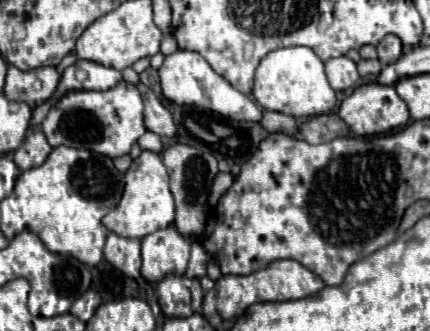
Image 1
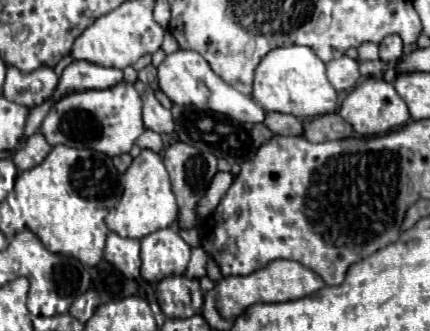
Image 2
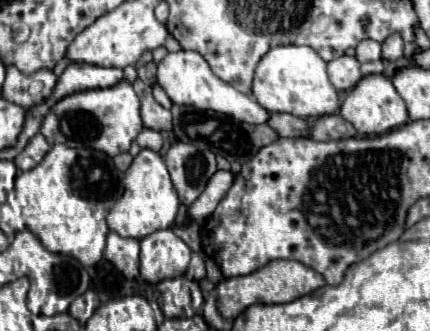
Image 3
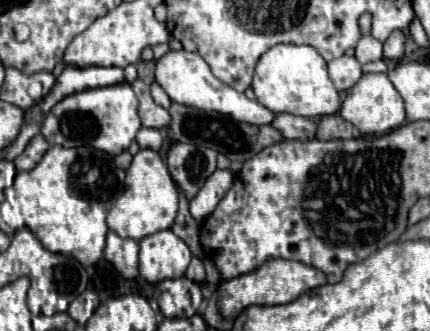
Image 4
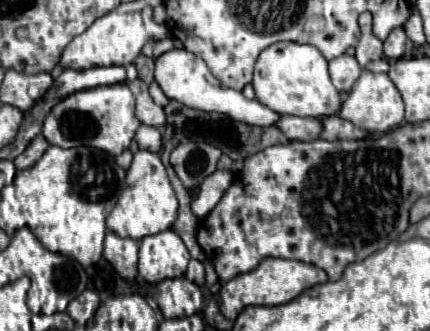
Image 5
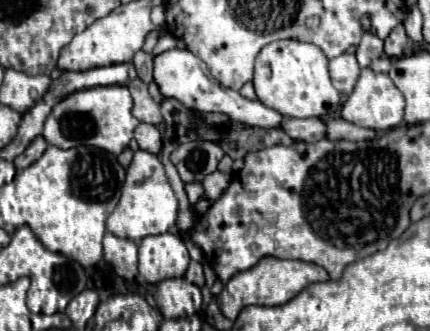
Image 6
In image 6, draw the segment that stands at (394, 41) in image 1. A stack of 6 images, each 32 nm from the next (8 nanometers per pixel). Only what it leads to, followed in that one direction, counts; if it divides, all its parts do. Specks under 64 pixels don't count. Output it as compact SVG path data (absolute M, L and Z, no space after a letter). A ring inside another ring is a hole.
M398 24L398 26L390 32L390 36L384 40L384 52L386 52L390 58L400 58L402 52L404 52L406 42L408 42L408 36L406 36L406 32L404 32L404 26Z

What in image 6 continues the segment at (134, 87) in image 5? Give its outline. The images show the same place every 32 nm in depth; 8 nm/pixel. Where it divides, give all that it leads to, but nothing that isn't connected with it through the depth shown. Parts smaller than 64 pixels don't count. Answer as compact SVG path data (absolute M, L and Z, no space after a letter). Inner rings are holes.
M134 78L130 80L128 84L128 90L132 94L132 100L134 100L134 106L132 106L132 114L140 120L140 122L146 122L146 124L162 124L162 116L160 116L160 106L152 100L150 92L148 92L148 86L140 80L140 78Z

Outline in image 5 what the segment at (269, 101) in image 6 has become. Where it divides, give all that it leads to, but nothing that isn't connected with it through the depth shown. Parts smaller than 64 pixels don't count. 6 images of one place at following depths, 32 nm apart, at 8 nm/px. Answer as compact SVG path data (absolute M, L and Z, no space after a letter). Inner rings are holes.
M298 42L270 44L256 60L252 86L256 90L256 98L278 114L302 116L302 118L334 116L342 104L338 90L330 82L326 58L312 44L298 44Z

